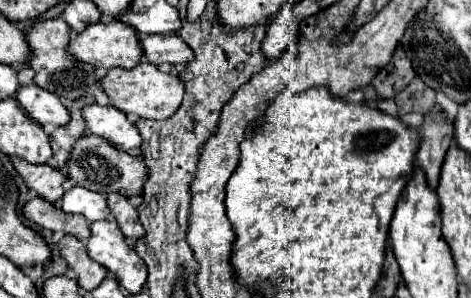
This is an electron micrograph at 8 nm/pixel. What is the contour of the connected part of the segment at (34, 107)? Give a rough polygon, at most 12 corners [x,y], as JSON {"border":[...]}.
{"border":[[36,83],[16,93],[22,109],[40,125],[70,119],[54,93]]}

